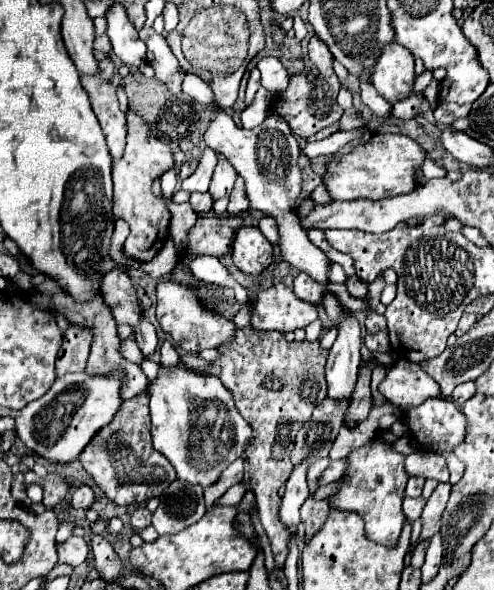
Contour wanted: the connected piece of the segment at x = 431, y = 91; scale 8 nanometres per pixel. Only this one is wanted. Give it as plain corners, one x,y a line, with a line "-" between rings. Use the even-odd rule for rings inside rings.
432,79
428,87
423,92
424,96
426,96
426,100
428,101
432,111
434,111
439,104
439,101
437,99
439,87
440,87
440,82
437,81
436,79

